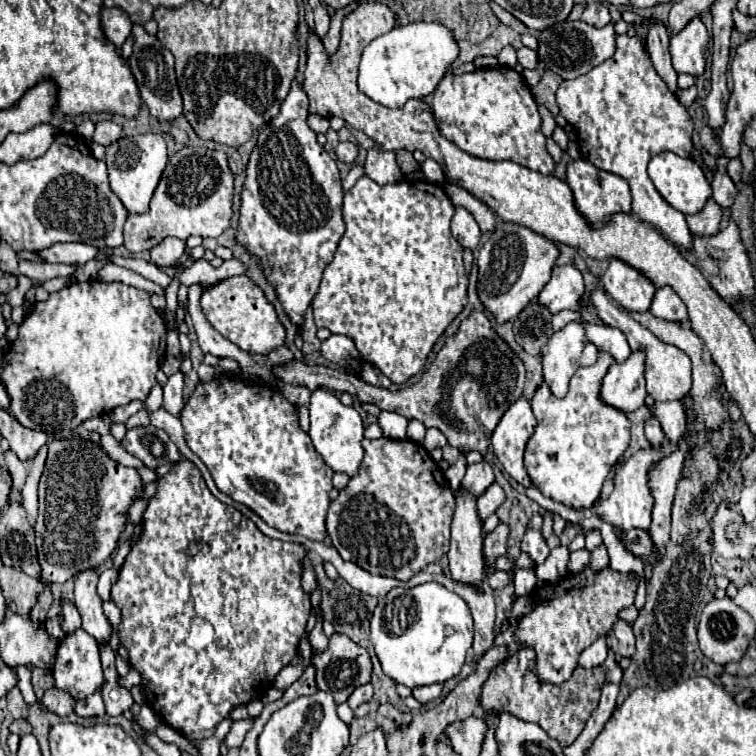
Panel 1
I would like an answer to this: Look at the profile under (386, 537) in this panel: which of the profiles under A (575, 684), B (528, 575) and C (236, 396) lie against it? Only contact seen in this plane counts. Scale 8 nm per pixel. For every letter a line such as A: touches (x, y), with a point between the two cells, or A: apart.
A: apart
B: apart
C: touches (325, 517)

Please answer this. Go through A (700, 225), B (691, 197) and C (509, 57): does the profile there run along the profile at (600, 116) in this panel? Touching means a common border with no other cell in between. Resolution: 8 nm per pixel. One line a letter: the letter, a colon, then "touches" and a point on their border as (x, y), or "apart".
A: touches (687, 225)
B: touches (654, 184)
C: apart

